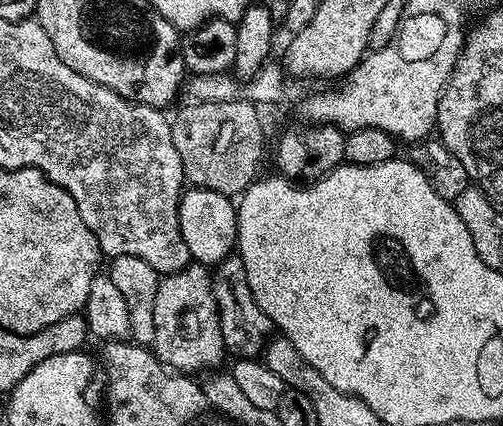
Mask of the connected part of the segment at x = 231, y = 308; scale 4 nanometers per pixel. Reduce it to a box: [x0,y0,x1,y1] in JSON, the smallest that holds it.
[213,256,275,359]

